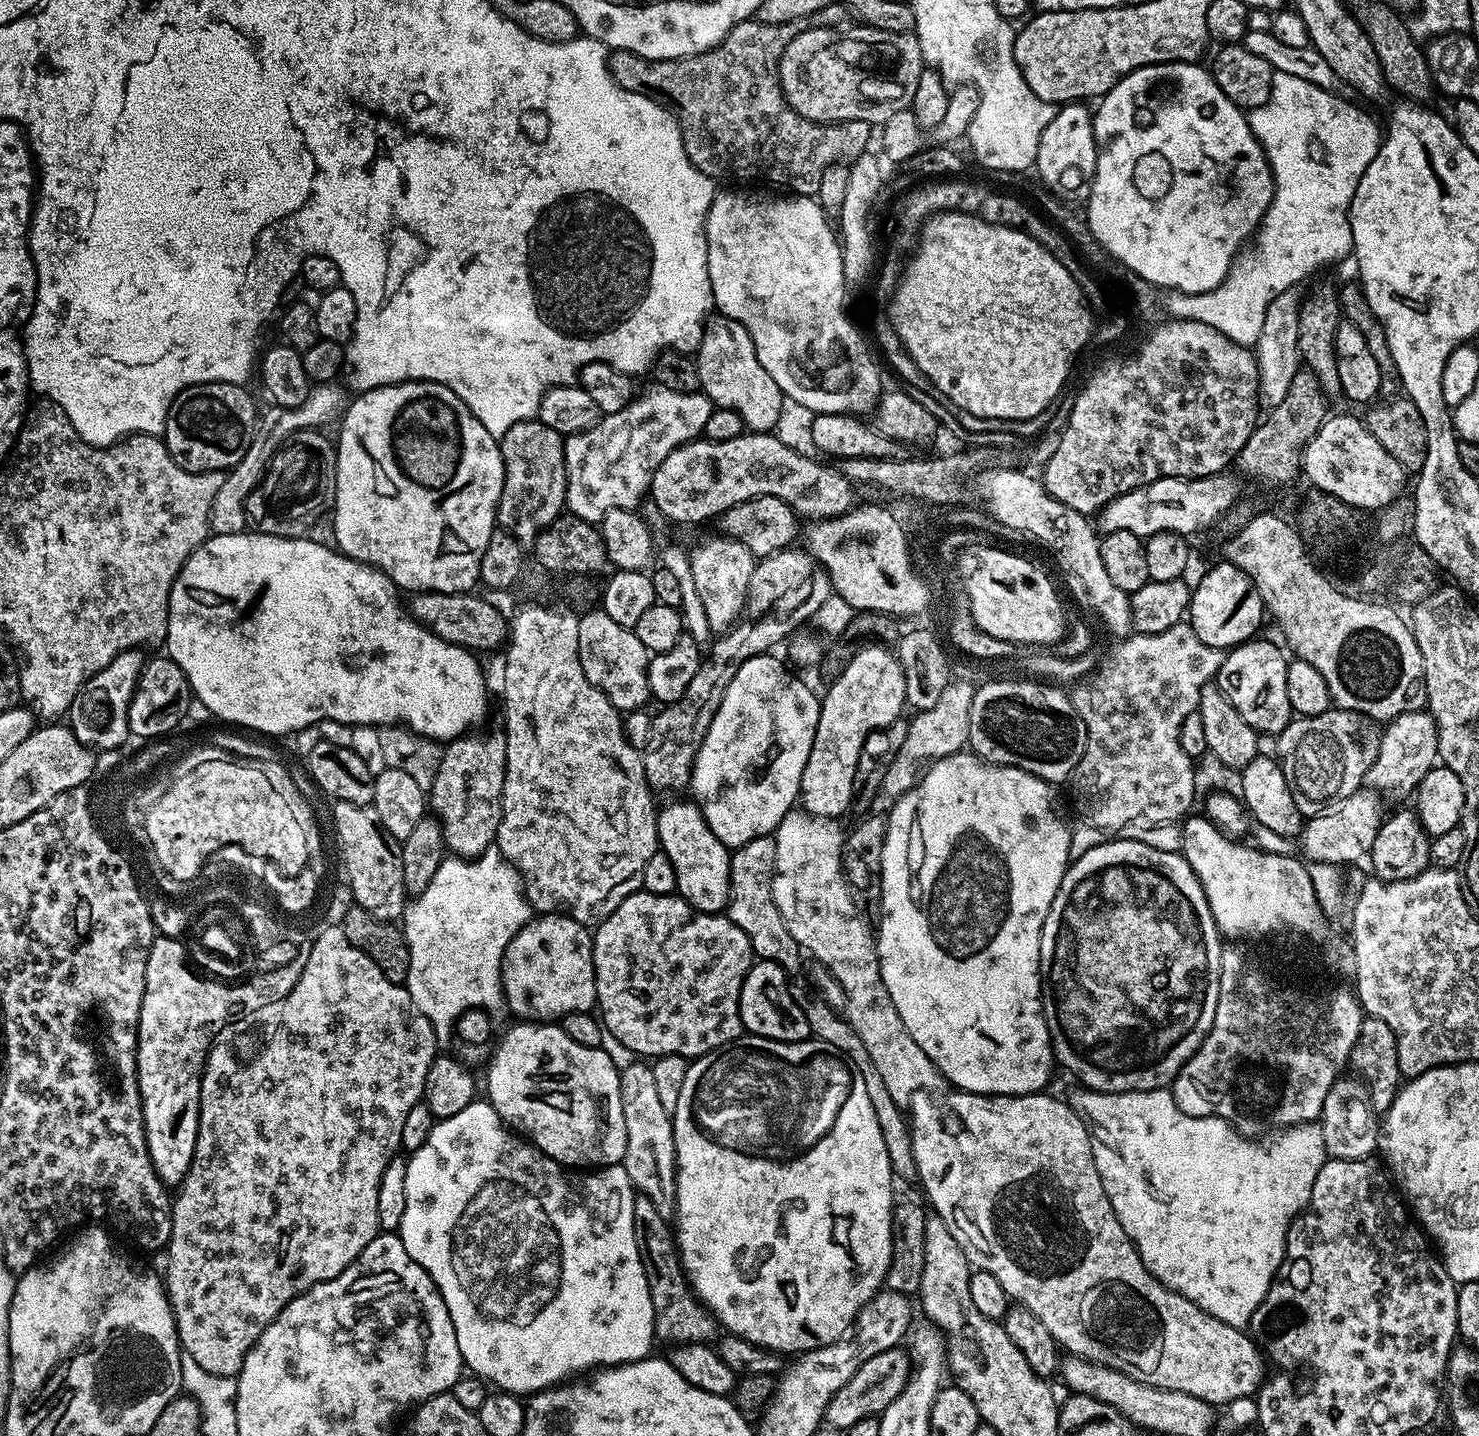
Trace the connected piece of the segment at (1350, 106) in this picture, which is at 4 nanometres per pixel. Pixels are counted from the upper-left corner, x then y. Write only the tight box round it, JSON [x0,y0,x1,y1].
[1166,73,1382,346]

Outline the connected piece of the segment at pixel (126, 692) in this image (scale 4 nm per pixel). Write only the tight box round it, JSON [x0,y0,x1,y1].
[70,650,146,753]

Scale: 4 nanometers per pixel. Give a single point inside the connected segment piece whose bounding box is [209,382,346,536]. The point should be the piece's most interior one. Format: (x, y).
(228, 515)

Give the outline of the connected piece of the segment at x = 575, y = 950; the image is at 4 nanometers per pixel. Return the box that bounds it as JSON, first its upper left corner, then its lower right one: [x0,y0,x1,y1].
[500,914,596,1022]

